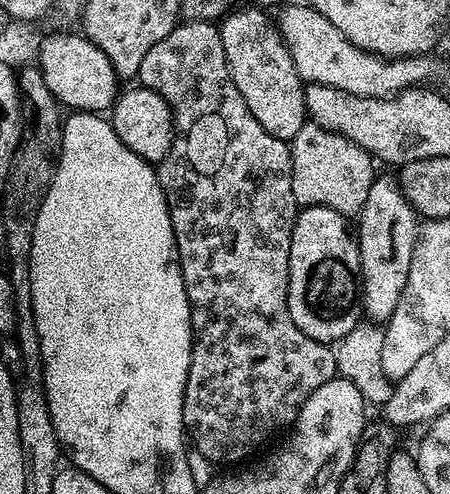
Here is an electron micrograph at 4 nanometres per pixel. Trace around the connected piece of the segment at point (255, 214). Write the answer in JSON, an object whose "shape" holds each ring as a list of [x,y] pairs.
{"shape":[[[184,20],[177,23],[176,27],[170,30],[170,34],[166,34],[166,38],[162,38],[162,42],[154,42],[154,46],[150,46],[146,58],[142,58],[138,80],[143,87],[160,92],[162,98],[166,98],[166,102],[172,107],[172,125],[176,128],[170,150],[166,154],[166,158],[158,165],[158,175],[168,203],[176,249],[180,255],[180,269],[192,311],[194,339],[190,370],[186,378],[186,390],[182,402],[184,431],[191,447],[201,451],[213,465],[228,464],[224,466],[232,466],[235,465],[232,464],[235,460],[244,460],[255,448],[262,447],[275,432],[283,433],[285,430],[291,429],[293,422],[298,418],[298,410],[302,410],[306,398],[310,398],[310,394],[314,394],[314,390],[318,390],[318,386],[322,386],[322,382],[330,382],[337,375],[335,351],[329,345],[302,334],[302,330],[298,330],[298,326],[294,326],[288,309],[290,242],[298,211],[292,185],[292,150],[289,141],[274,138],[274,134],[262,130],[262,122],[258,122],[258,118],[254,118],[254,114],[250,114],[242,94],[238,94],[238,86],[234,86],[234,82],[228,79],[228,63],[226,54],[222,50],[220,30],[213,21]]]}

